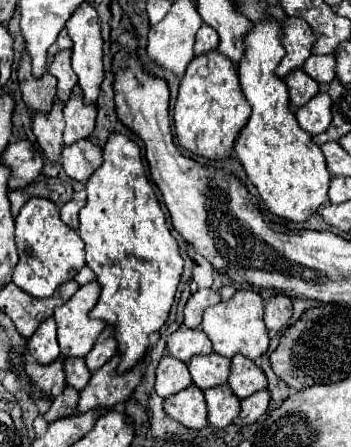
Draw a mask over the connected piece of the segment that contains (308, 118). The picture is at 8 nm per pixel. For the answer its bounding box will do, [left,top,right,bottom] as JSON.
[296,91,332,135]

